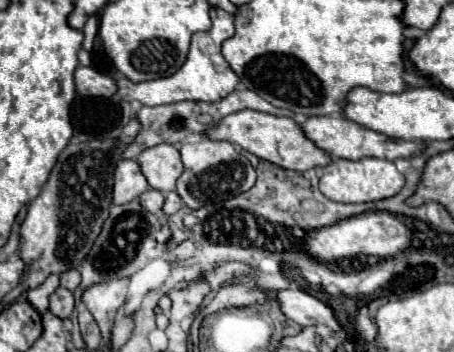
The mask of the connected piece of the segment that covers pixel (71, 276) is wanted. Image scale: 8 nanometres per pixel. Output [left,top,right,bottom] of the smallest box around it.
[59,267,81,291]

